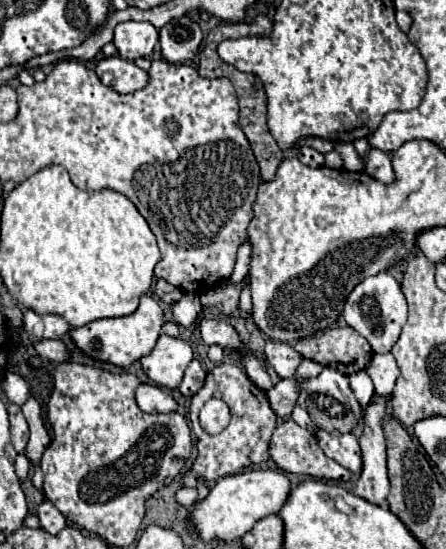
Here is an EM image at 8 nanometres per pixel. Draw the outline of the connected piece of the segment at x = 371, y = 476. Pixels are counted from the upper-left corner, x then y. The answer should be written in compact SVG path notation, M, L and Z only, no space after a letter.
M376 397L364 415L364 433L358 439L362 449L362 473L354 485L354 495L384 507L390 491L386 471L386 443L382 433L382 417L386 411L386 397Z

